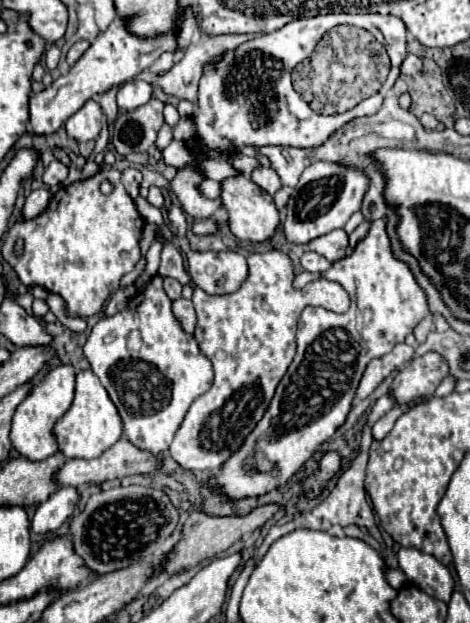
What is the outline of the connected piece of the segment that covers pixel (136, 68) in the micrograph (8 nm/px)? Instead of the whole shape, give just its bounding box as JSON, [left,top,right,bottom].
[29,18,177,136]

